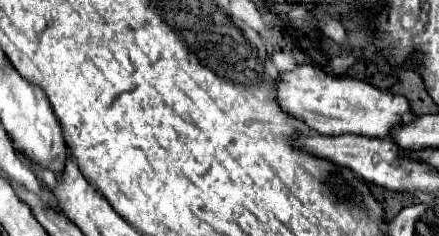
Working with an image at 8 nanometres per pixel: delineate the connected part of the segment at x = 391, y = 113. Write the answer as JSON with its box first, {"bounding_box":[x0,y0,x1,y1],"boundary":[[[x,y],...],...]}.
{"bounding_box":[277,65,411,137],"boundary":[[[301,65],[295,71],[281,73],[281,81],[277,85],[277,101],[281,109],[299,117],[307,123],[307,127],[319,131],[321,135],[363,135],[363,137],[391,137],[393,129],[401,127],[403,117],[411,115],[411,105],[403,95],[393,95],[391,91],[379,89],[365,81],[345,77],[345,75],[329,75],[313,65]]]}

